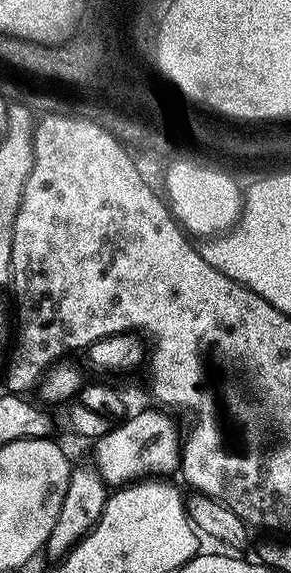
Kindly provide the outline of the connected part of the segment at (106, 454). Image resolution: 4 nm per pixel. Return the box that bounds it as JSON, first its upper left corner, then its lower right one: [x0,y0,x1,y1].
[92,408,181,488]

